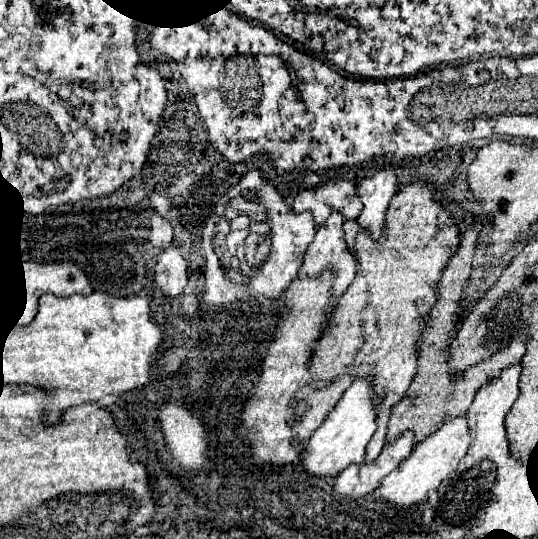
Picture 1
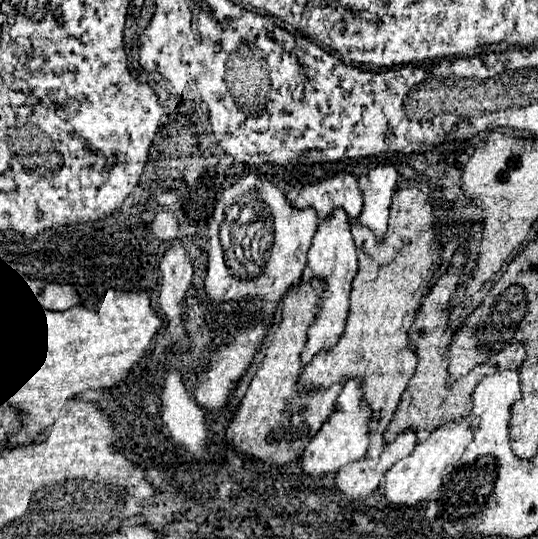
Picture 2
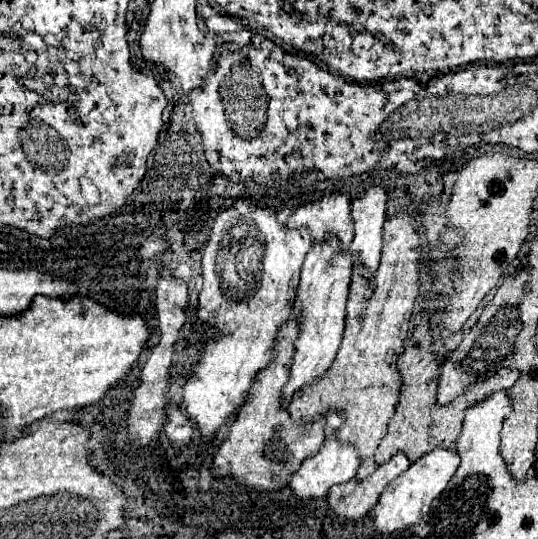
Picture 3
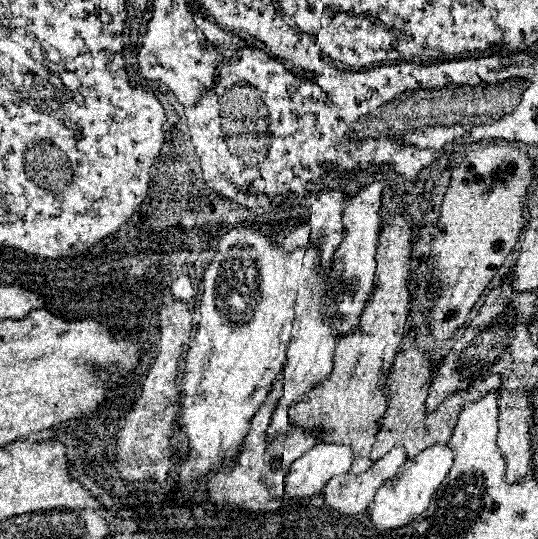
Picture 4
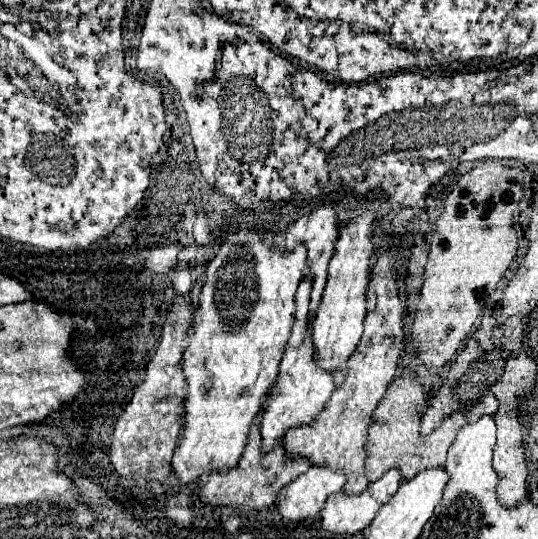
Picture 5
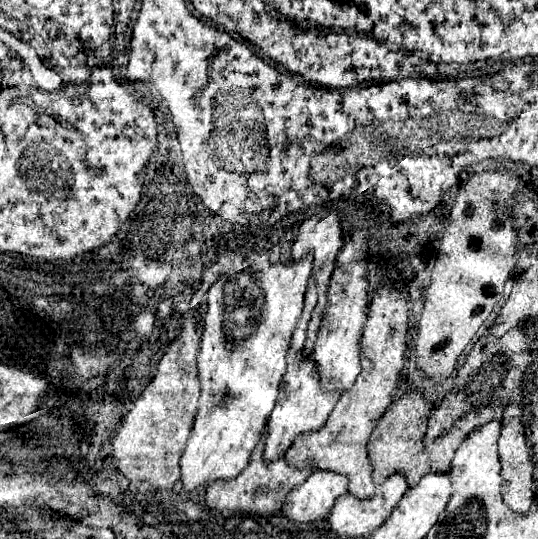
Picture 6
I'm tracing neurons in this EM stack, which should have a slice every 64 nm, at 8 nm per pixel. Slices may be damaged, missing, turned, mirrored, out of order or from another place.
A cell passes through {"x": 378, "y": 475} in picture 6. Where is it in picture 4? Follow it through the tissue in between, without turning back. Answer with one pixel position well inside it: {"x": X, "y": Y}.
{"x": 407, "y": 423}

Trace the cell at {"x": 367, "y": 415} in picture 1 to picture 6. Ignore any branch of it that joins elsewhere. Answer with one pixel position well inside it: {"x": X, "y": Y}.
{"x": 312, "y": 501}

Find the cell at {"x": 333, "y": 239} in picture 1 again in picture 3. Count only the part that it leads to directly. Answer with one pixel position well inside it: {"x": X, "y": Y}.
{"x": 326, "y": 277}

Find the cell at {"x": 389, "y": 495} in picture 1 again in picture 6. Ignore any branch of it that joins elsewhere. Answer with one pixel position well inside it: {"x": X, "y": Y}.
{"x": 410, "y": 523}

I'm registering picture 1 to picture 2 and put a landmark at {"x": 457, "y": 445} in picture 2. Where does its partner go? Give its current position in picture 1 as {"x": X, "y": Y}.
{"x": 452, "y": 458}

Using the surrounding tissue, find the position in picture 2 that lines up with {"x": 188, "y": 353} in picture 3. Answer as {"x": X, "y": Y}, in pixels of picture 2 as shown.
{"x": 193, "y": 340}

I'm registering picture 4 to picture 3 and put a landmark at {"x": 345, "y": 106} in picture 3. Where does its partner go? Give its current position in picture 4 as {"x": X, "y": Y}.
{"x": 345, "y": 93}

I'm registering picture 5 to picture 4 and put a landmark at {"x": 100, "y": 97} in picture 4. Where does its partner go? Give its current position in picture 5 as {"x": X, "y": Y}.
{"x": 100, "y": 84}

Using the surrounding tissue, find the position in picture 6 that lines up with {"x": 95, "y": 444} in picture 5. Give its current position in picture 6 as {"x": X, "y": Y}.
{"x": 104, "y": 439}

